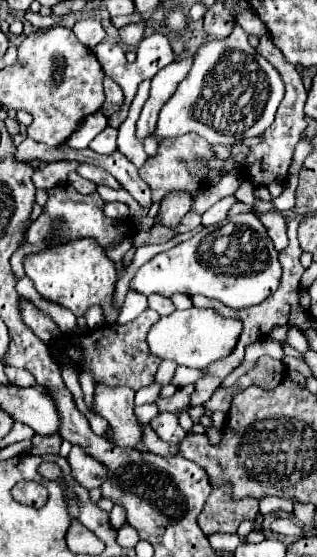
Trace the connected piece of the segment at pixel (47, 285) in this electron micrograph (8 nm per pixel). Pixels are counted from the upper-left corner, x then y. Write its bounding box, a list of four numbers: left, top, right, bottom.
[23,238,119,322]

